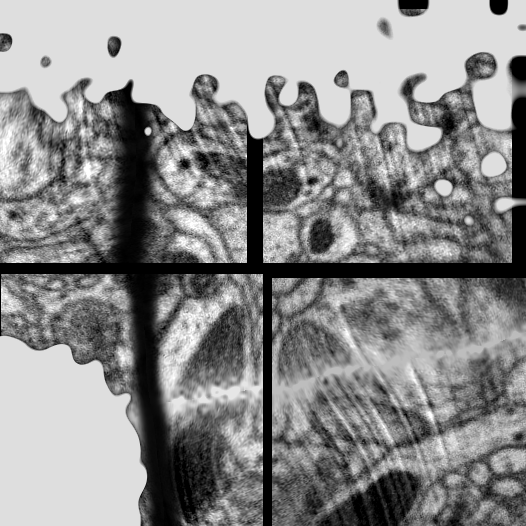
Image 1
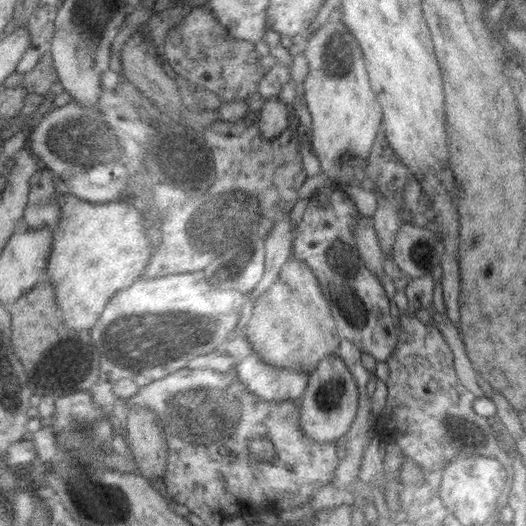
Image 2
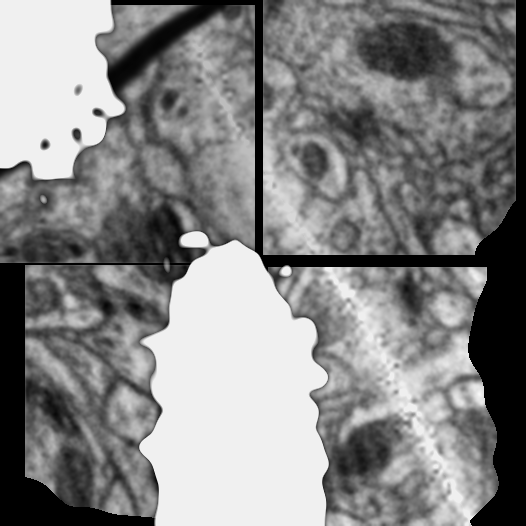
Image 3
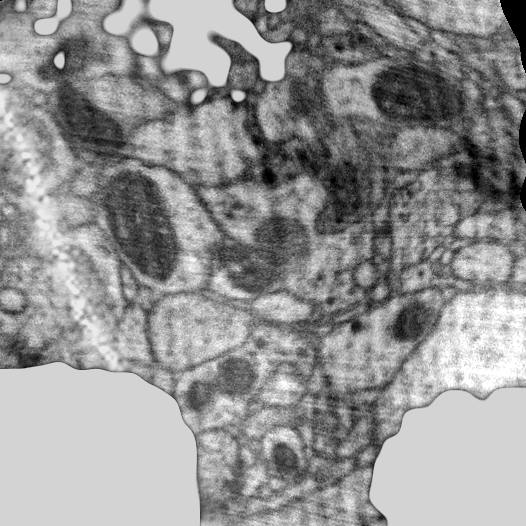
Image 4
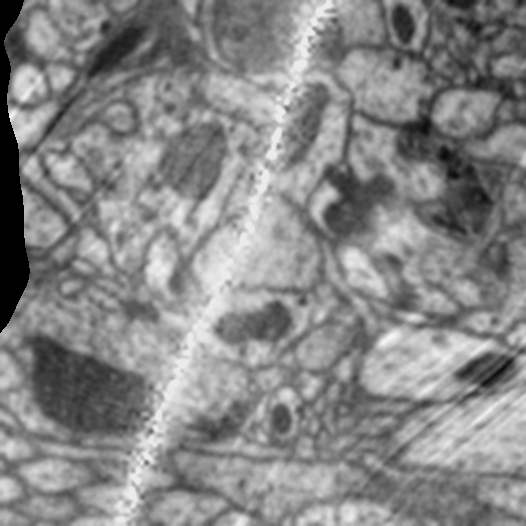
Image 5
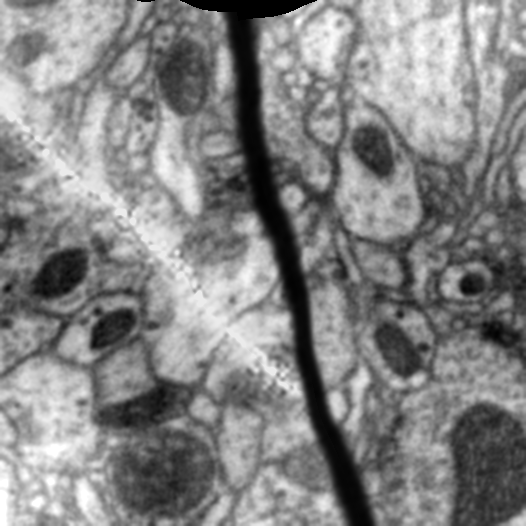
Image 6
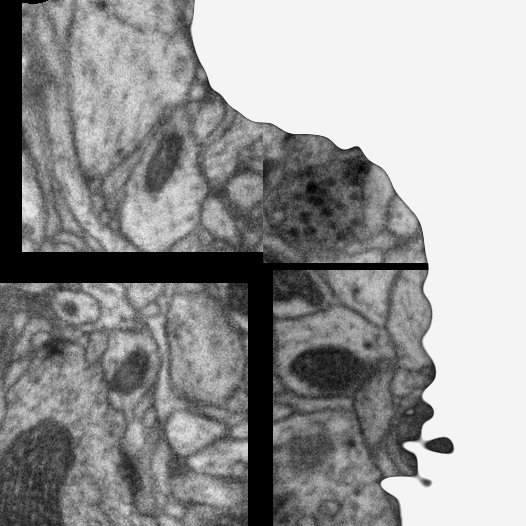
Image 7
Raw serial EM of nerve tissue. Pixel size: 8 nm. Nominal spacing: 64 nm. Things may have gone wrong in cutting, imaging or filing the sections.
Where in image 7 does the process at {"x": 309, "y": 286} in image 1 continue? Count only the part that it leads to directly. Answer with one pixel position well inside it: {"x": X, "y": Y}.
{"x": 187, "y": 433}

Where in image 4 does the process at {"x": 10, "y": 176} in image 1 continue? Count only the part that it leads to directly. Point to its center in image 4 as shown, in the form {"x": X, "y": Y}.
{"x": 502, "y": 225}

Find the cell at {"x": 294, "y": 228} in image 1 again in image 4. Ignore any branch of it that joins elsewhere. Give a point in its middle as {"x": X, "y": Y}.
{"x": 184, "y": 331}

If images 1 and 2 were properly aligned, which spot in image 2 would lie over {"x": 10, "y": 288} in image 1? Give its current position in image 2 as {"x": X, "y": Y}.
{"x": 97, "y": 61}

